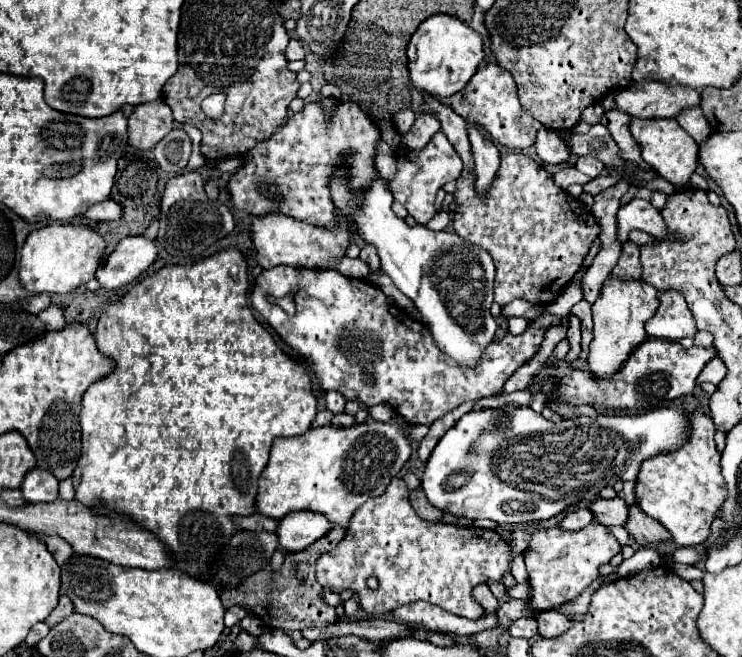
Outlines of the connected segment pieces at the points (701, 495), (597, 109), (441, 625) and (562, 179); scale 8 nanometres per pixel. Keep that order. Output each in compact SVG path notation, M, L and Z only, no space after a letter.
M701 409L689 415L693 435L679 451L657 455L641 465L637 487L636 503L647 515L663 523L671 533L671 539L681 547L703 545L709 539L709 523L715 519L715 511L725 501L725 479L721 475L719 453L715 449L715 429L709 415Z
M595 103L595 105L589 105L583 115L581 115L581 121L589 123L589 125L595 125L601 121L601 117L607 113L607 109L603 107L603 103Z
M423 601L395 609L393 617L397 621L403 621L409 625L427 629L427 631L451 633L451 635L475 635L477 631L497 627L497 615L495 613L487 613L477 621L469 621L469 619L451 615L451 613L443 611L441 607L435 607L435 605L429 605Z
M563 167L563 169L559 169L553 177L555 177L555 183L557 183L561 189L567 189L571 183L585 185L585 183L591 181L589 175L583 175L583 173L577 171L575 167Z

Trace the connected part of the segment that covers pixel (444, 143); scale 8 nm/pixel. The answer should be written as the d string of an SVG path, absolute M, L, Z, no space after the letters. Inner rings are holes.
M437 131L431 137L431 141L421 151L415 151L415 149L397 149L395 159L397 159L397 173L391 179L391 183L389 183L389 187L391 187L391 191L395 195L395 201L405 205L407 213L418 224L426 225L435 215L433 203L435 203L437 191L445 183L449 183L449 181L453 181L453 179L457 179L461 175L463 163L459 159L459 155L455 153L453 145L447 141L443 131Z

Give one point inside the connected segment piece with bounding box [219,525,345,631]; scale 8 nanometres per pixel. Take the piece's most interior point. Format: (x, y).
(290, 599)

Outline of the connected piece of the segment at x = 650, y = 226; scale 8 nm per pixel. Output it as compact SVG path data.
M633 199L627 205L619 207L617 217L617 241L627 241L633 229L641 229L657 239L673 239L673 231L665 227L661 213L645 199Z

